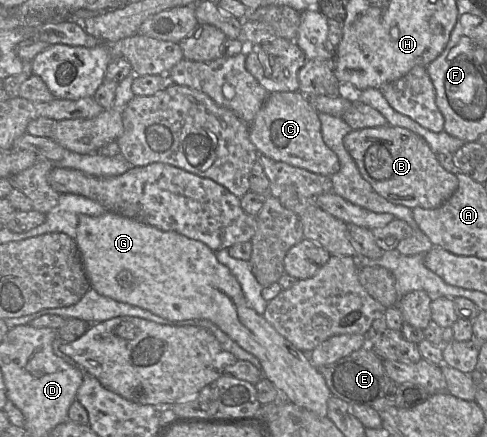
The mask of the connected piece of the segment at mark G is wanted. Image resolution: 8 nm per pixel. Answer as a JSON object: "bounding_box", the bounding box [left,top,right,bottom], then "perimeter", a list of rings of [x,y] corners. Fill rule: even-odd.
{"bounding_box":[74,212,332,416],"perimeter":[[[105,212],[100,216],[81,215],[74,240],[91,288],[100,295],[143,308],[170,321],[211,321],[259,360],[262,376],[273,383],[281,392],[282,398],[318,416],[327,416],[327,403],[332,394],[321,372],[311,364],[306,353],[297,349],[263,315],[248,306],[236,277],[225,265],[218,262],[216,253],[207,245],[177,232],[163,231],[114,212]]]}

